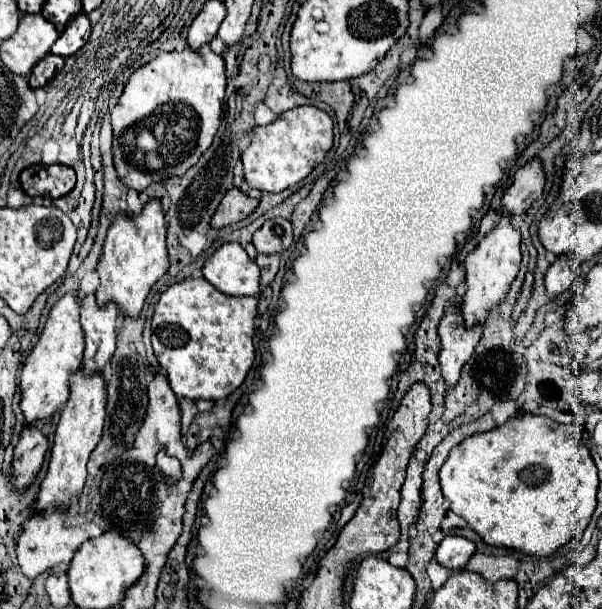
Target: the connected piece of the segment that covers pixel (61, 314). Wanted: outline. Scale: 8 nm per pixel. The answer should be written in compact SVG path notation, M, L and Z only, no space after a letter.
M74 292L64 294L44 324L38 344L32 348L20 372L20 410L24 416L24 426L32 426L36 420L48 420L52 414L66 404L70 386L70 372L78 370L84 356L84 332L80 326L80 298Z

